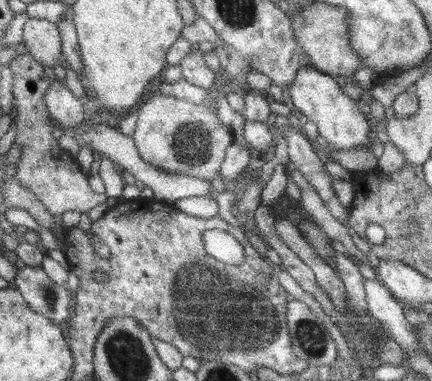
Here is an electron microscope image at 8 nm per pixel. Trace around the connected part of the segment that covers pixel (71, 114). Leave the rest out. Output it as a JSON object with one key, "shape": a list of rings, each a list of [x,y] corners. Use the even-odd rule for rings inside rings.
{"shape":[[[59,81],[50,83],[44,96],[50,118],[65,127],[76,128],[83,119],[83,101],[79,100],[66,85]]]}

